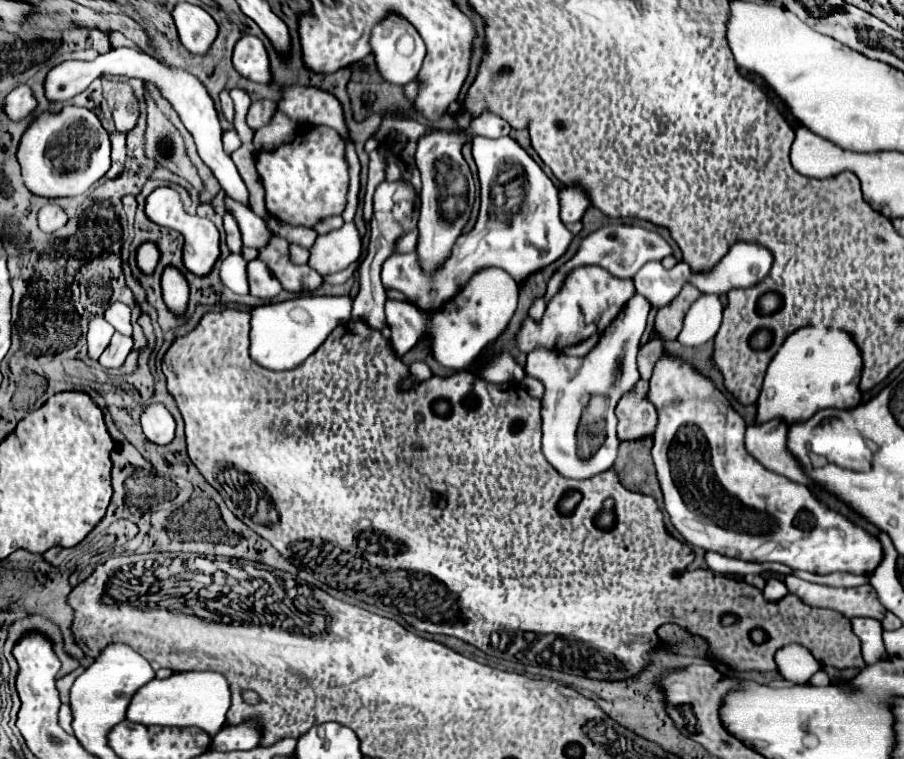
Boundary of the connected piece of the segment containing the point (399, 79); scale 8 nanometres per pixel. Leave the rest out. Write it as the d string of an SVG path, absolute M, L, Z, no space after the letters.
M389 15L379 25L373 27L371 35L371 51L375 55L379 73L385 77L385 81L395 85L407 85L413 81L421 69L421 63L425 59L425 43L421 35L417 35L417 29L411 27L409 21L397 15Z

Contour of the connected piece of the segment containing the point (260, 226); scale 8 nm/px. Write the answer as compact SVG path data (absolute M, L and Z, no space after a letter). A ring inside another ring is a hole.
M225 197L225 209L233 211L237 223L239 223L245 247L261 249L261 247L269 245L273 233L267 229L265 221L261 217L257 217L249 207L245 207L245 205L241 205L241 203Z

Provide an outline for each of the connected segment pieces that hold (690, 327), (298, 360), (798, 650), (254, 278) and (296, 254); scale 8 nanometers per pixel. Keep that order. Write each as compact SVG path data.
M703 293L687 311L677 341L687 347L699 347L713 339L721 325L721 311L719 297Z
M303 295L283 303L255 307L251 311L251 359L273 371L301 365L337 325L349 321L351 303L351 297Z
M787 645L779 649L775 659L779 665L779 673L793 683L805 683L815 671L821 669L815 657L801 645Z
M255 259L247 265L249 271L249 287L251 287L251 295L259 297L259 299L273 299L277 297L283 287L277 281L277 277L269 271L269 267L265 267L263 261Z
M289 245L289 253L291 253L291 261L293 263L297 263L297 265L301 265L301 263L307 263L307 259L309 259L309 251L305 249L305 247L299 247L299 245Z

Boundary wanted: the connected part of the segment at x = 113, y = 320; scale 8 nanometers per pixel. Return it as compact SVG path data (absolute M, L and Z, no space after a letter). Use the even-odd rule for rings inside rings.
M113 303L105 309L103 317L115 327L115 331L131 337L131 309L125 303Z

